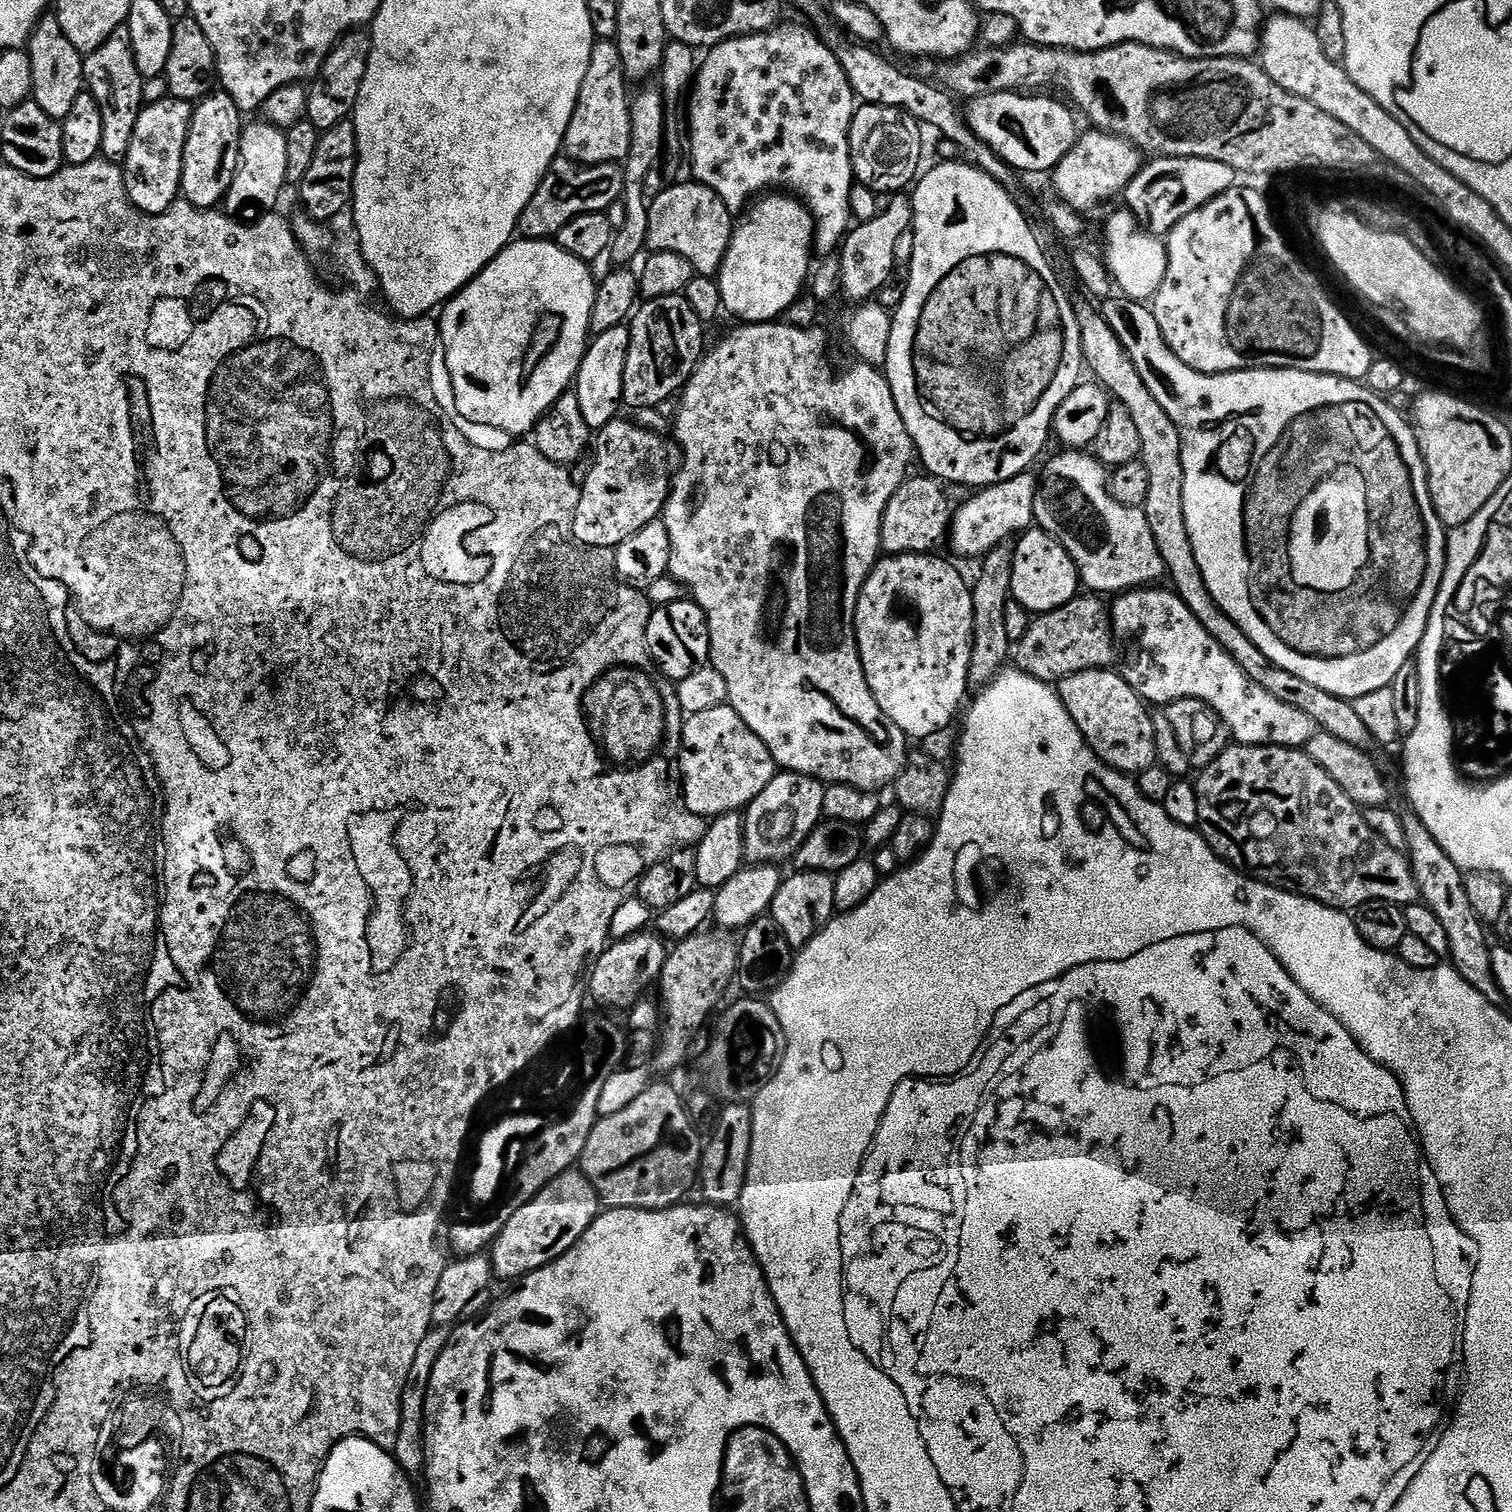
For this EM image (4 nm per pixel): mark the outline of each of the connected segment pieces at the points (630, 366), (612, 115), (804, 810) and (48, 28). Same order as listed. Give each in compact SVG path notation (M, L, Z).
M683 294L644 300L630 320L630 350L626 354L623 403L632 408L656 408L687 384L705 351L705 321L694 314Z
M597 39L592 46L590 66L586 66L586 78L582 78L570 126L564 135L562 152L567 159L575 164L615 164L628 157L632 133L628 89L615 43Z
M777 771L775 778L750 802L743 813L744 859L753 865L774 864L791 861L793 854L806 842L824 816L822 798L825 785L812 776L797 772Z
M45 14L36 21L36 29L32 32L32 37L28 39L26 51L30 62L34 66L34 86L32 87L32 99L50 118L61 122L70 114L71 107L85 91L84 83L84 56L66 38L58 18L54 14Z

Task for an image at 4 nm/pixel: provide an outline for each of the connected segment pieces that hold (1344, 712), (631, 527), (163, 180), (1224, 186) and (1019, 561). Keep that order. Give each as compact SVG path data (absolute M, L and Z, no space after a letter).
M1088 304L1075 305L1076 321L1080 327L1080 345L1084 355L1084 363L1087 371L1092 371L1095 383L1099 384L1111 399L1117 404L1126 406L1130 418L1134 418L1134 426L1138 426L1138 435L1142 438L1142 451L1140 463L1146 466L1146 475L1150 477L1150 490L1146 490L1146 502L1144 503L1144 517L1150 522L1150 534L1154 534L1154 546L1158 546L1158 554L1162 554L1167 579L1172 579L1171 587L1177 596L1186 602L1190 614L1202 622L1206 628L1206 634L1238 662L1238 666L1248 679L1253 680L1262 690L1270 693L1273 700L1286 702L1286 706L1294 706L1294 710L1302 710L1310 714L1310 718L1316 723L1321 732L1334 734L1334 738L1340 738L1342 742L1350 742L1356 748L1364 748L1373 743L1370 730L1359 720L1358 713L1354 711L1352 701L1344 700L1341 696L1326 694L1326 690L1318 690L1318 686L1310 686L1310 682L1302 682L1294 674L1274 666L1250 642L1250 638L1233 622L1231 618L1218 606L1218 602L1210 594L1206 582L1202 578L1202 570L1198 566L1198 558L1194 558L1194 546L1190 542L1190 534L1186 530L1186 518L1182 506L1182 442L1174 422L1158 406L1154 394L1146 390L1146 382L1142 382L1142 374L1134 366L1132 359L1126 354L1118 334L1104 321L1095 307Z
M623 418L609 422L594 436L590 478L580 489L580 501L572 520L576 541L591 548L614 550L630 534L638 534L642 526L663 513L673 475L673 469L668 469L668 448L658 433Z
M165 96L162 102L144 104L138 114L138 122L134 122L134 138L130 138L130 150L124 155L124 189L130 202L139 212L153 216L170 210L170 206L181 199L180 183L182 182L182 162L186 154L186 138L190 134L190 122L194 104L190 100L179 100L173 96Z
M1160 156L1149 160L1152 161L1149 164L1147 161L1141 167L1139 174L1128 183L1122 193L1122 200L1125 200L1123 203L1127 210L1136 217L1140 227L1155 237L1167 237L1170 229L1178 226L1178 222L1182 222L1186 214L1194 214L1194 210L1206 206L1211 200L1226 194L1238 184L1238 173L1230 166L1226 166L1226 162L1214 162L1210 158L1186 158L1185 156Z
M1032 526L1017 539L1012 554L1012 594L1029 614L1066 606L1078 594L1080 574L1067 550L1050 534Z

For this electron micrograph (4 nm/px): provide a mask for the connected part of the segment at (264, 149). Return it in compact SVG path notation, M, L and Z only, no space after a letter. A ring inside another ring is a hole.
M257 122L243 125L240 133L240 161L234 174L234 182L224 195L222 208L233 218L248 218L251 212L272 210L280 200L280 191L286 188L286 138L284 132L272 124Z

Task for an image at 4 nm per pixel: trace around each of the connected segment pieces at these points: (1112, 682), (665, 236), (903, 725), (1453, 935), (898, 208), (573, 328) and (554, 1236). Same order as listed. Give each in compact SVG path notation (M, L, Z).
M1102 668L1080 671L1059 681L1058 691L1060 700L1087 744L1112 769L1124 775L1137 776L1157 765L1155 719L1149 714L1147 703L1119 671Z
M669 183L648 206L647 251L682 254L698 276L719 277L726 250L732 241L734 214L705 184Z
M892 554L881 559L871 574L866 578L866 582L860 591L858 606L856 607L856 641L860 651L860 661L862 670L866 674L866 682L886 718L894 722L903 730L905 736L924 740L927 736L932 736L935 732L940 732L952 719L969 689L968 676L970 666L970 654L973 652L973 596L971 585L962 578L961 574L952 564L947 564L944 560L939 560L936 554Z
M1411 810L1399 813L1402 824L1402 834L1406 834L1406 855L1408 863L1412 866L1414 882L1418 882L1420 900L1430 910L1434 910L1438 922L1446 929L1446 938L1450 942L1448 956L1451 967L1456 969L1458 975L1466 978L1482 998L1490 1003L1500 1006L1505 1003L1504 996L1498 990L1498 982L1494 978L1494 966L1492 965L1493 945L1488 944L1488 936L1484 921L1474 914L1474 906L1470 906L1470 894L1466 894L1464 885L1466 876L1460 867L1452 861L1450 854L1438 846L1438 838L1426 830L1426 822L1418 818Z
M896 194L892 200L883 205L882 211L870 218L865 224L857 223L849 231L842 241L842 251L839 253L840 282L839 291L842 296L855 302L868 302L872 296L888 279L892 280L898 258L896 258L896 247L900 239L909 235L912 227L912 201L907 195Z
M516 238L513 239L511 244L506 245L461 292L456 293L451 300L443 305L442 311L439 313L441 316L438 316L438 327L440 337L444 343L446 366L457 373L459 373L458 371L464 372L462 402L456 405L458 414L462 414L462 418L466 418L470 422L481 424L482 426L494 426L498 430L508 433L509 437L512 438L524 438L527 437L524 436L527 432L529 435L535 429L538 421L554 406L554 402L558 402L561 394L573 387L576 379L576 371L579 370L584 352L588 349L590 343L592 311L596 305L596 285L598 280L597 277L592 277L592 272L588 268L591 267L585 261L574 258L574 254L562 250L551 239L526 240Z
M573 1170L554 1178L554 1182L544 1187L533 1200L526 1202L522 1210L514 1210L512 1217L504 1221L490 1249L495 1279L519 1282L534 1270L554 1262L566 1254L566 1250L570 1250L570 1246L574 1246L582 1234L586 1234L601 1211L600 1195L583 1172Z

